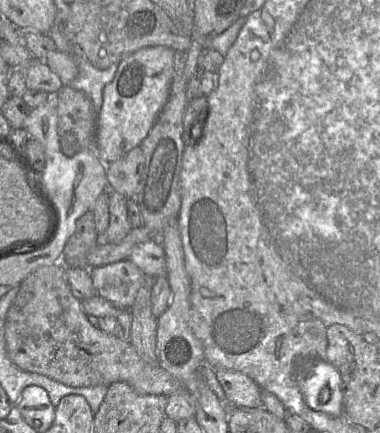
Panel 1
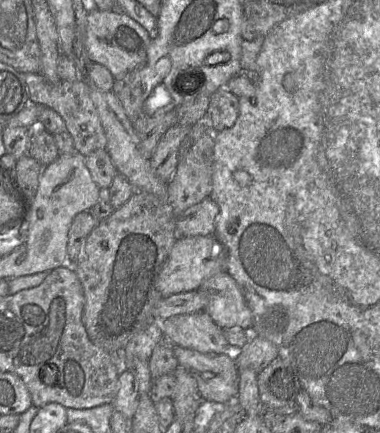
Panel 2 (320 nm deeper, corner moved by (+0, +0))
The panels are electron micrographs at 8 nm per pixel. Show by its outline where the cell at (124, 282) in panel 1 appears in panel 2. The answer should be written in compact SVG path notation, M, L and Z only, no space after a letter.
M213 235L184 237L176 241L160 270L156 289L162 297L197 290L207 279L225 272L223 248Z

